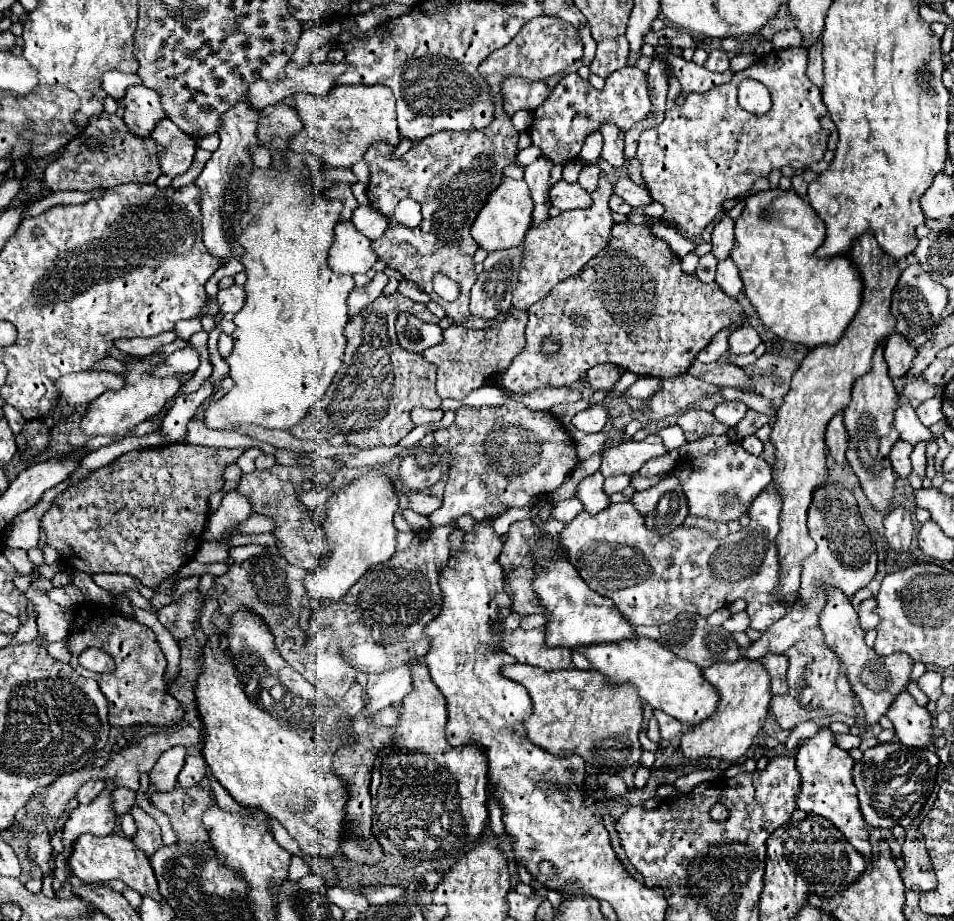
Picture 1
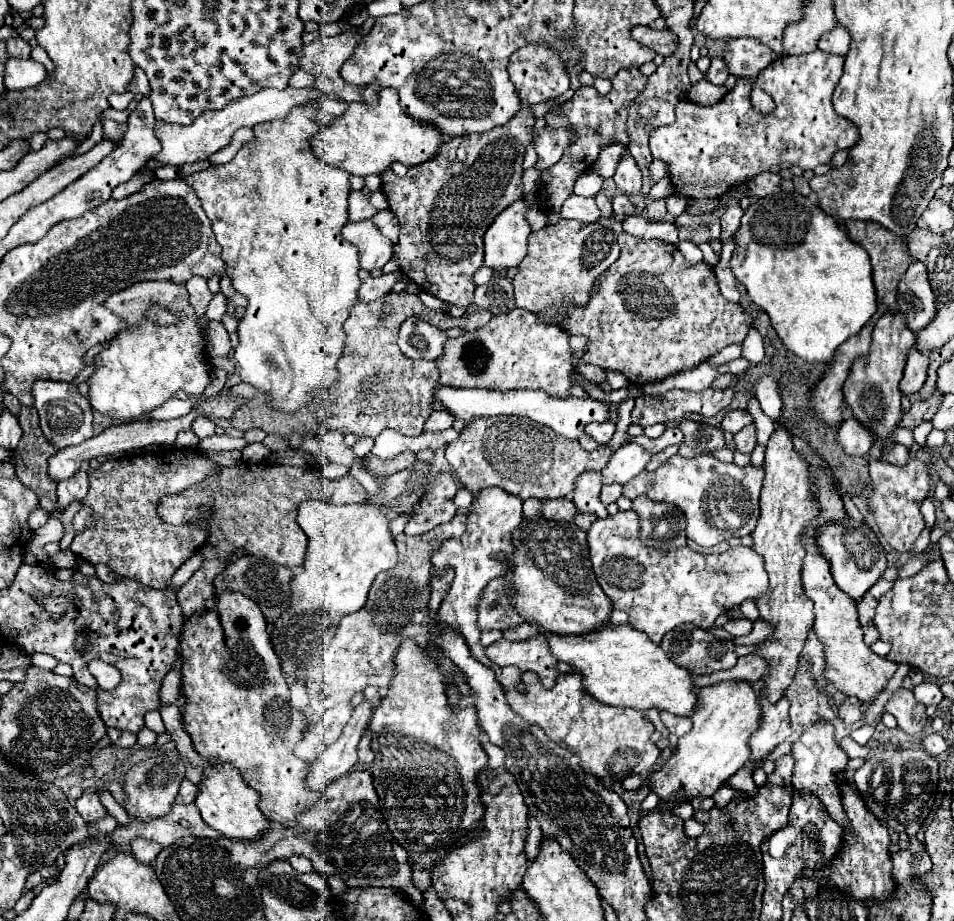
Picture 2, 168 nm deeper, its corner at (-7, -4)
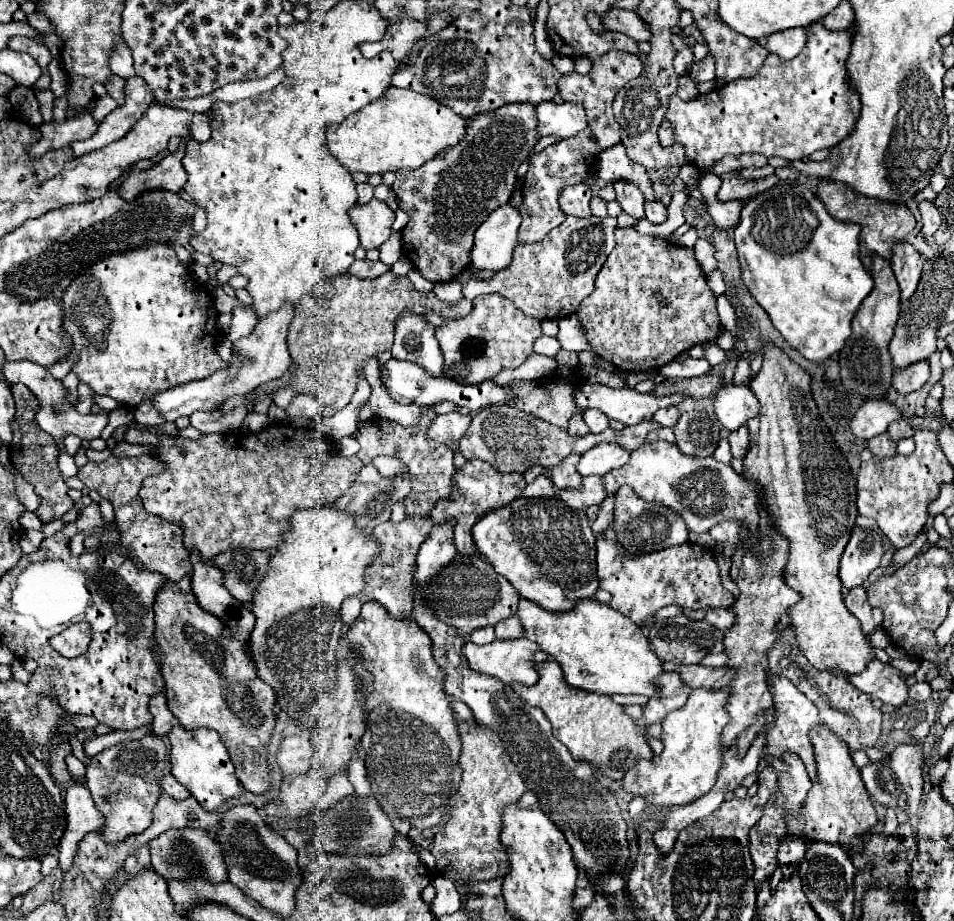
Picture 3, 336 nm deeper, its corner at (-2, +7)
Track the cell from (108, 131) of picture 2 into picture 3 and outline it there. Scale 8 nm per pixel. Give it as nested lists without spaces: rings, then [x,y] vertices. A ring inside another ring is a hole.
[[[112,75],[108,81],[110,81],[110,83],[106,83],[108,95],[112,95],[118,101],[118,105],[122,105],[124,103],[124,83],[126,81],[122,77],[116,77],[116,75]]]

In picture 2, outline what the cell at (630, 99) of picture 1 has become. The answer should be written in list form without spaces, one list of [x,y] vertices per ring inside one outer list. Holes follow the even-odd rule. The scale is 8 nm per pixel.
[[[637,68],[621,70],[613,78],[613,90],[609,92],[609,96],[601,96],[593,86],[581,86],[571,100],[559,104],[557,110],[551,110],[551,112],[545,114],[545,122],[551,128],[571,128],[573,138],[575,138],[565,148],[561,160],[557,164],[553,164],[551,168],[547,168],[543,172],[543,178],[541,178],[541,190],[537,192],[537,198],[539,198],[541,206],[551,210],[551,212],[547,212],[549,224],[555,224],[555,222],[561,220],[557,210],[561,208],[563,200],[573,192],[575,180],[585,170],[591,168],[591,164],[595,162],[595,158],[599,154],[599,148],[603,144],[609,144],[609,142],[619,142],[619,144],[625,144],[625,146],[629,144],[629,134],[627,134],[629,104],[633,104],[637,94],[645,90],[645,84],[647,84],[647,76],[643,76]]]

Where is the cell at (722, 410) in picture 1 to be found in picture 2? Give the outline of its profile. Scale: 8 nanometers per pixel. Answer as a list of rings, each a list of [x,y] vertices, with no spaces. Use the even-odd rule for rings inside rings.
[[[729,410],[725,416],[723,416],[723,422],[721,422],[721,428],[725,432],[731,432],[731,434],[737,434],[743,426],[751,424],[753,422],[753,416],[747,412],[747,410]]]

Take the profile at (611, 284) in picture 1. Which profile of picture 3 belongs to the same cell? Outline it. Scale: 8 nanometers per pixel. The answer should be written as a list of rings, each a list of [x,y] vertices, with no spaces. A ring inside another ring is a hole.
[[[632,227],[616,229],[616,247],[596,277],[594,293],[580,303],[578,319],[588,331],[592,349],[624,373],[658,369],[674,361],[682,351],[714,341],[720,333],[716,295],[708,287],[706,275],[700,269],[694,251],[678,247],[666,239],[640,235]]]

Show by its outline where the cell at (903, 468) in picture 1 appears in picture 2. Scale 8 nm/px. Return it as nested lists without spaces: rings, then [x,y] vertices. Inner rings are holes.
[[[895,444],[883,458],[885,462],[889,464],[895,464],[895,466],[903,466],[909,462],[909,450],[903,446],[903,444]]]

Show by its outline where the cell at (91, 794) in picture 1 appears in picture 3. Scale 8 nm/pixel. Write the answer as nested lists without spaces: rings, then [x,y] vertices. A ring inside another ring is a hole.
[[[74,783],[64,799],[66,811],[66,829],[64,837],[60,839],[60,869],[68,871],[78,849],[78,841],[90,833],[98,831],[104,825],[104,815],[96,809],[92,795],[84,785]]]

